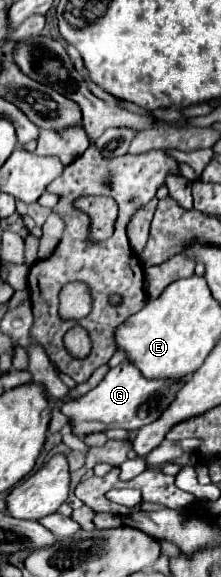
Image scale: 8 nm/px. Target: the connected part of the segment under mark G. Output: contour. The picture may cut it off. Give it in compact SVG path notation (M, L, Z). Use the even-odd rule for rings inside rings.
M122 362L104 376L104 380L90 390L88 394L76 398L74 402L62 404L62 414L68 416L72 424L72 432L76 436L84 436L90 432L104 432L108 428L124 428L138 430L162 416L162 412L172 404L178 390L184 386L184 380L162 380L162 378L146 378L132 362Z

